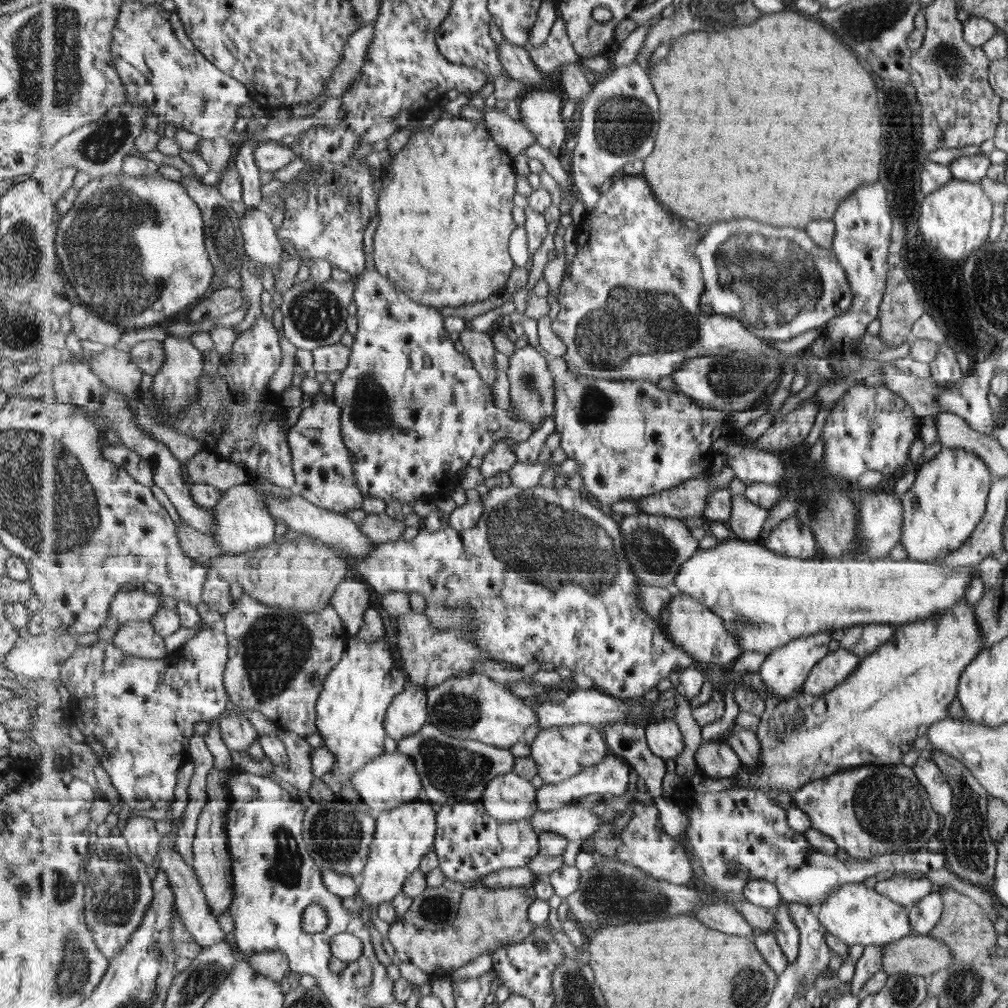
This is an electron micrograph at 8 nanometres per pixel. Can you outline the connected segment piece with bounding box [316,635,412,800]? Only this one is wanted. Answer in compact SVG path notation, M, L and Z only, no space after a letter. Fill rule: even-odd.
M356 635L349 637L346 652L328 674L316 706L318 731L326 738L325 748L331 750L337 758L331 773L321 778L335 799L341 800L341 788L345 784L353 786L353 776L363 766L386 753L386 712L394 698L407 688L408 682L412 682L410 674L403 669L399 670L393 658L393 648L387 640L367 642Z

